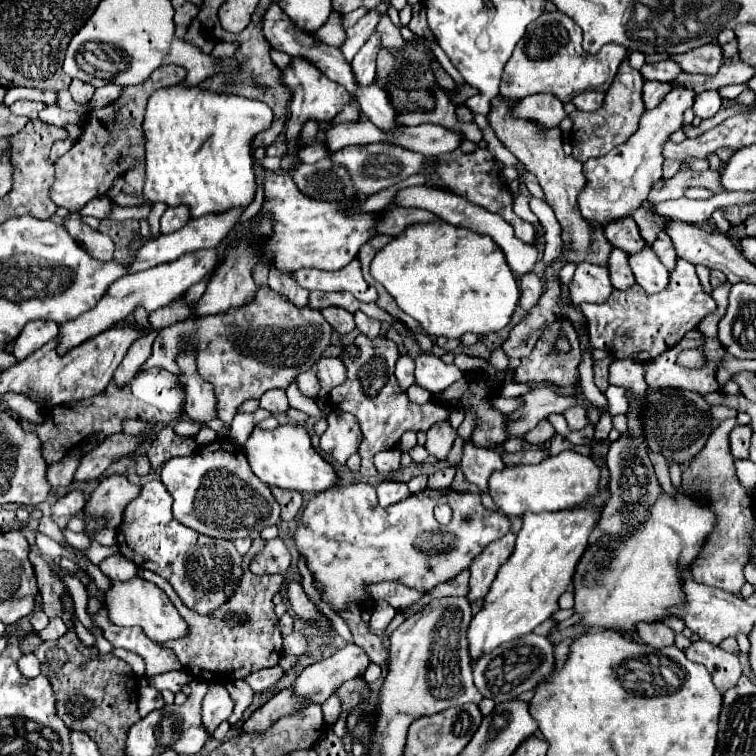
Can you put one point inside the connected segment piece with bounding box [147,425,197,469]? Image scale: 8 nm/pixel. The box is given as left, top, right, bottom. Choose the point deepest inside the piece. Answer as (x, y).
(166, 445)

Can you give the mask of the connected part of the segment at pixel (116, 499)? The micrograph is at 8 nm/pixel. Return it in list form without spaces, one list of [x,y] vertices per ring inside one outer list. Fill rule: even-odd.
[[[111,475],[105,477],[97,489],[91,493],[91,497],[87,499],[83,511],[85,517],[89,519],[105,519],[105,527],[117,529],[123,517],[125,507],[137,499],[141,493],[139,485],[129,483],[125,477],[121,475]]]

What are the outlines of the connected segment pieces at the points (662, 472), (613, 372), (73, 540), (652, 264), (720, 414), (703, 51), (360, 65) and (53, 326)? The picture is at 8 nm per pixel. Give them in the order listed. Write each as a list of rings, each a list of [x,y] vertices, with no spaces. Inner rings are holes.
[[[653,452],[649,454],[649,457],[654,465],[655,474],[661,487],[670,496],[674,496],[676,494],[676,490],[671,483],[667,459],[665,459],[665,457],[661,455],[661,453],[656,454]]]
[[[613,359],[609,365],[609,383],[621,387],[633,387],[637,391],[637,399],[641,399],[641,391],[645,391],[647,383],[643,379],[643,365],[633,359]]]
[[[63,527],[61,531],[63,531],[63,537],[65,537],[65,541],[67,541],[69,545],[73,545],[73,547],[77,547],[77,549],[85,549],[85,547],[89,545],[89,537],[87,537],[85,533],[73,533],[73,531],[69,531],[67,527]]]
[[[645,245],[641,251],[629,255],[629,267],[635,275],[635,281],[643,287],[643,291],[647,295],[663,291],[669,283],[669,271],[657,259],[655,251],[649,245]]]
[[[711,405],[711,415],[717,422],[736,417],[738,411],[723,405]]]
[[[713,43],[701,45],[693,51],[687,51],[685,55],[673,55],[671,59],[681,67],[681,71],[703,73],[703,75],[715,75],[725,61],[721,47],[713,45]]]
[[[373,31],[373,35],[365,41],[365,45],[359,49],[355,59],[351,61],[353,73],[357,75],[359,83],[373,83],[375,81],[375,57],[377,57],[379,47],[381,47],[379,33]]]
[[[33,319],[23,327],[21,335],[17,337],[17,347],[13,349],[13,355],[17,357],[17,361],[21,361],[55,337],[57,337],[57,323],[49,319]]]

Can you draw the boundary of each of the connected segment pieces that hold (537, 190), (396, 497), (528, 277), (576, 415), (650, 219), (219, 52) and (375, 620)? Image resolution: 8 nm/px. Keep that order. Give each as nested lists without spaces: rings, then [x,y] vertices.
[[[523,168],[523,173],[525,174],[526,186],[531,195],[538,198],[543,198],[544,193],[536,177],[533,174],[529,173],[525,168]]]
[[[383,481],[377,487],[377,495],[379,495],[379,505],[389,507],[389,505],[395,505],[395,503],[407,499],[411,495],[411,491],[409,491],[409,487],[405,483]]]
[[[525,273],[521,277],[521,305],[525,311],[531,311],[531,307],[537,303],[537,299],[543,293],[543,283],[537,273]]]
[[[571,407],[563,413],[563,417],[567,419],[567,425],[569,429],[583,429],[589,425],[589,419],[587,419],[587,411],[583,407]]]
[[[641,207],[635,209],[635,211],[631,211],[631,217],[635,219],[635,223],[637,223],[637,227],[639,227],[639,233],[641,233],[641,237],[645,239],[645,243],[651,245],[653,239],[655,239],[655,235],[663,229],[661,219],[655,217],[653,213],[641,209]]]
[[[219,41],[213,49],[213,57],[225,57],[225,55],[235,55],[239,49],[239,43],[225,43],[225,41]]]
[[[377,601],[369,619],[369,627],[373,631],[385,631],[385,627],[391,623],[391,619],[395,617],[397,609],[393,609],[387,601]]]

